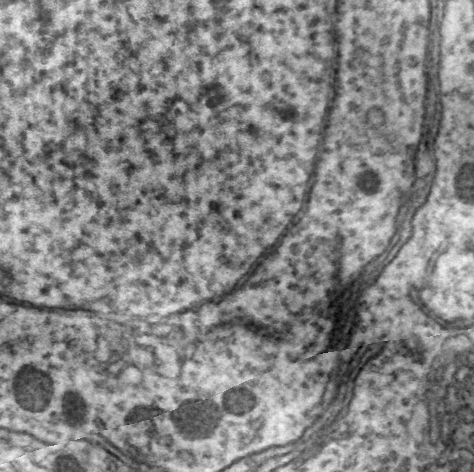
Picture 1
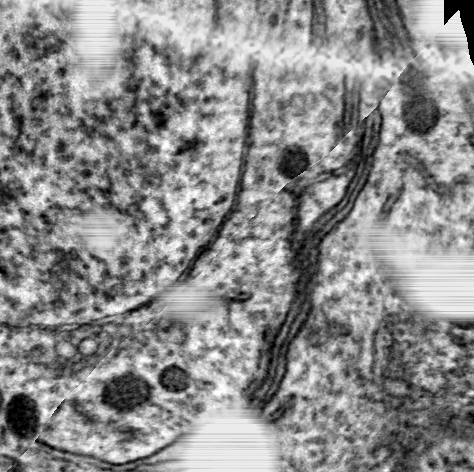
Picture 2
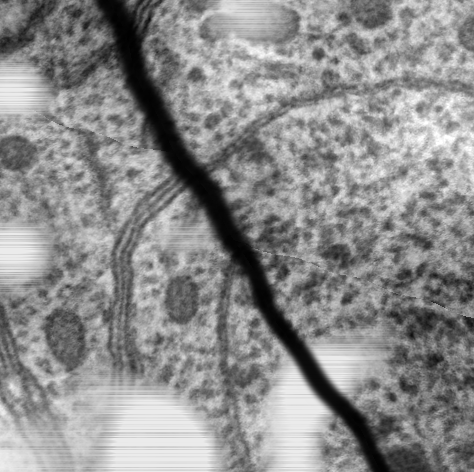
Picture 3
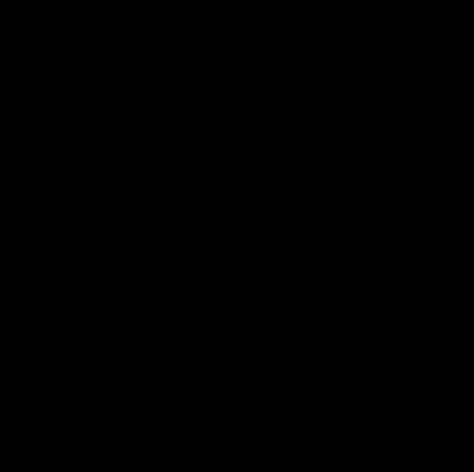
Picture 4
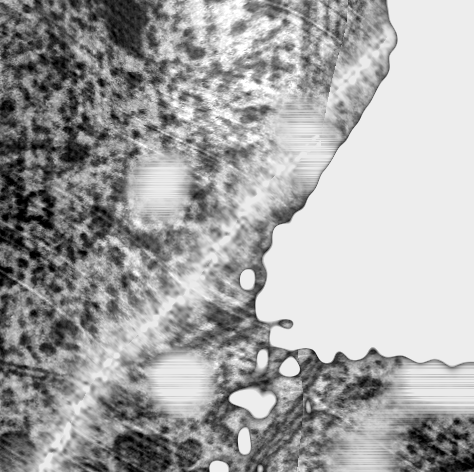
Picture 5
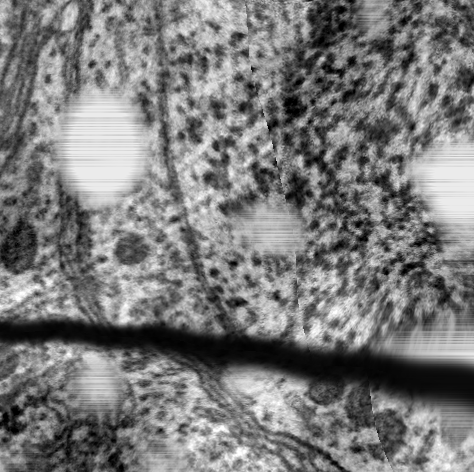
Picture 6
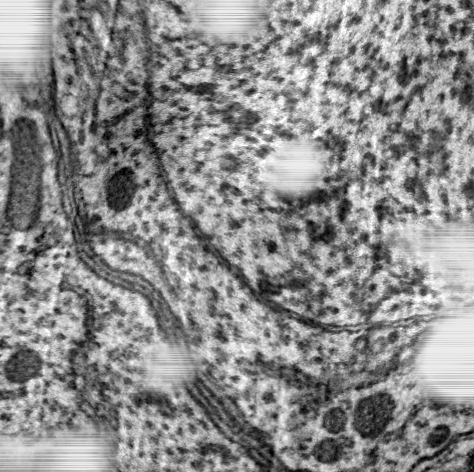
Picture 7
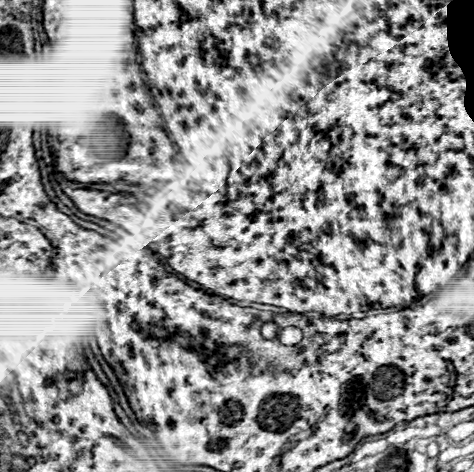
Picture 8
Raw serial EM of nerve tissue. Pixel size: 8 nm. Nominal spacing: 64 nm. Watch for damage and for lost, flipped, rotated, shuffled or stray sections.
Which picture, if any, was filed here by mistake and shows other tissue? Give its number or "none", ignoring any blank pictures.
none

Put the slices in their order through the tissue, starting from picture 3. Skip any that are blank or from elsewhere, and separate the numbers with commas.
3, 5, 7, 8, 2, 6, 1

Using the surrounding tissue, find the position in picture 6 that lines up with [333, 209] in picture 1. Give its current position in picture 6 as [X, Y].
[168, 279]

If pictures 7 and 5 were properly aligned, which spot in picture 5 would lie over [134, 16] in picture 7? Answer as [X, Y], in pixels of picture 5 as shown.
[317, 22]

